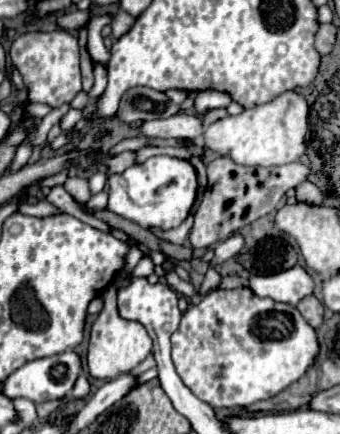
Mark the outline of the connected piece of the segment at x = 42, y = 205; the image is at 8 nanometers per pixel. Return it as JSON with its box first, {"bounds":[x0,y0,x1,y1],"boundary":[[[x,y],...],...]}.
{"bounds":[19,200,63,216],"boundary":[[[41,200],[37,204],[25,204],[19,212],[27,214],[27,216],[55,216],[55,214],[63,214],[63,210],[59,210],[57,206],[53,206],[47,200]]]}

